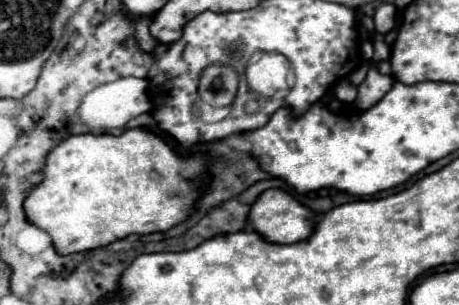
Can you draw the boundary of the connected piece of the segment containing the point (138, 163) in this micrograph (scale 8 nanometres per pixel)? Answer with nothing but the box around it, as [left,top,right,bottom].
[23,128,209,256]

